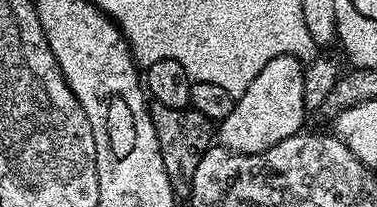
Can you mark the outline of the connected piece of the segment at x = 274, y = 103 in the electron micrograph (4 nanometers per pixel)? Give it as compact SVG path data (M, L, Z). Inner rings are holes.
M299 57L272 58L272 62L268 62L260 74L256 74L252 86L237 97L232 114L217 125L217 143L230 152L256 154L276 146L276 142L284 138L299 135L304 128L302 119L308 116L305 84L304 64Z

